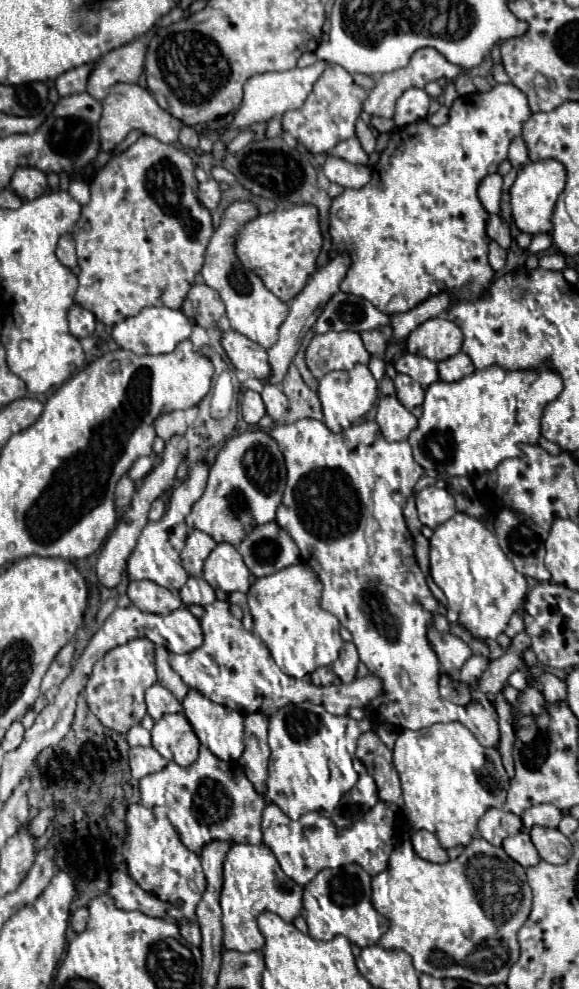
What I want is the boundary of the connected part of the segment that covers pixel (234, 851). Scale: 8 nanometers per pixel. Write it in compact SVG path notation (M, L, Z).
M232 844L224 862L224 886L220 896L224 948L238 952L254 952L264 948L264 937L258 930L258 916L264 910L278 914L282 920L292 922L302 914L302 886L288 878L276 856L264 844Z

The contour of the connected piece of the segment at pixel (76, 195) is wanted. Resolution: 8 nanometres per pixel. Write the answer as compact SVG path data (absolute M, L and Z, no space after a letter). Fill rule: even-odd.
M72 180L68 192L80 204L88 204L88 200L90 200L90 190L88 190L88 182L86 180Z

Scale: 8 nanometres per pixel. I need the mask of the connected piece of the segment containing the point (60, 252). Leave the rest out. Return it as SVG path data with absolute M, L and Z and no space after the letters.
M64 234L60 240L58 240L58 250L56 250L56 256L58 260L68 266L68 268L74 268L76 266L76 250L74 250L74 238L70 234Z

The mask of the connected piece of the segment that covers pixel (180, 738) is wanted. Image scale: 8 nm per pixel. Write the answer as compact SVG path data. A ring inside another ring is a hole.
M166 714L152 728L152 746L180 766L190 766L198 758L200 740L182 714Z

